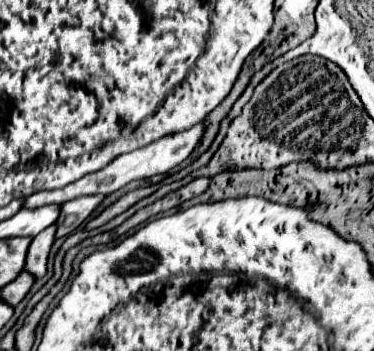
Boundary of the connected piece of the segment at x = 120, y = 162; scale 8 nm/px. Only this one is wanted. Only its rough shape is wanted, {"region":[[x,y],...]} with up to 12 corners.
{"region":[[203,123],[119,155],[63,189],[39,191],[23,207],[109,195],[185,161]]}

